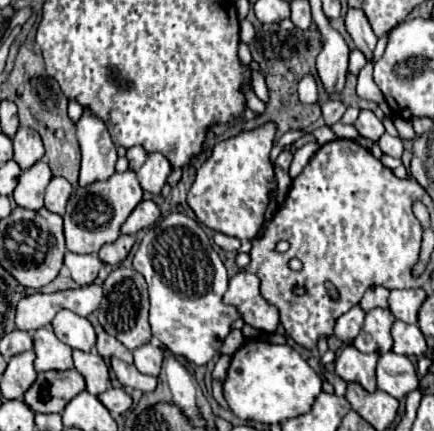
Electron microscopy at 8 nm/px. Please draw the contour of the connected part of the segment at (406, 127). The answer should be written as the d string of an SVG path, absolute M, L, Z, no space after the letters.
M396 118L396 120L394 120L394 124L396 124L398 134L400 134L400 138L402 138L402 140L414 140L414 138L416 138L416 132L414 132L412 124L404 122L402 118Z

